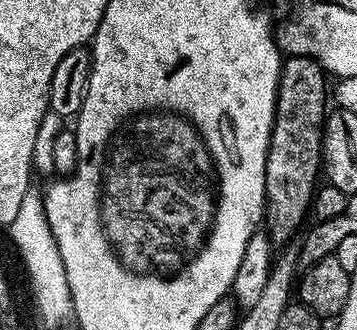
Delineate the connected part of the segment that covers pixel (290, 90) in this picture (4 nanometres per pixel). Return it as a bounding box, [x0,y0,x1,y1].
[265,56,327,247]

